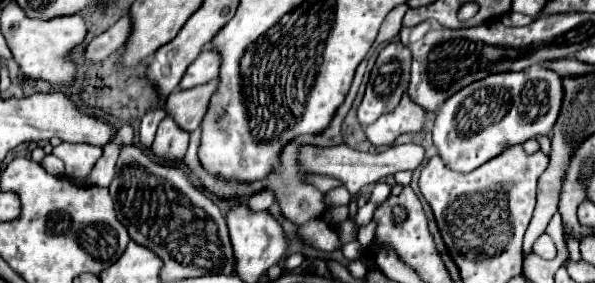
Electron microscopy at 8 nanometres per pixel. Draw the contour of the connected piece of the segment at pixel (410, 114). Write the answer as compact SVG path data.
M403 95L403 101L393 113L383 115L375 125L369 125L365 129L369 141L373 145L391 145L399 135L403 133L417 133L425 123L425 113L415 105L409 95Z

